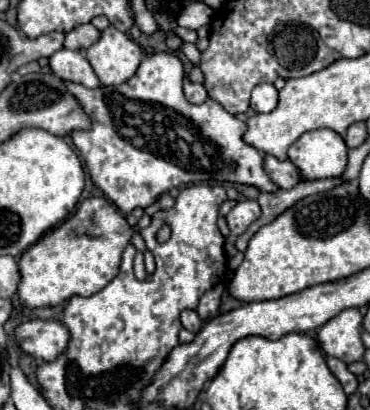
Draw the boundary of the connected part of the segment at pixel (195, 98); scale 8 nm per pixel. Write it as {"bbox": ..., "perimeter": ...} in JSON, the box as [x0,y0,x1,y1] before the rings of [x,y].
{"bbox":[183,78,207,104],"perimeter":[[[185,78],[185,84],[183,84],[183,90],[185,90],[185,98],[191,102],[191,104],[203,104],[207,100],[207,92],[203,88],[203,84],[193,84]]]}

